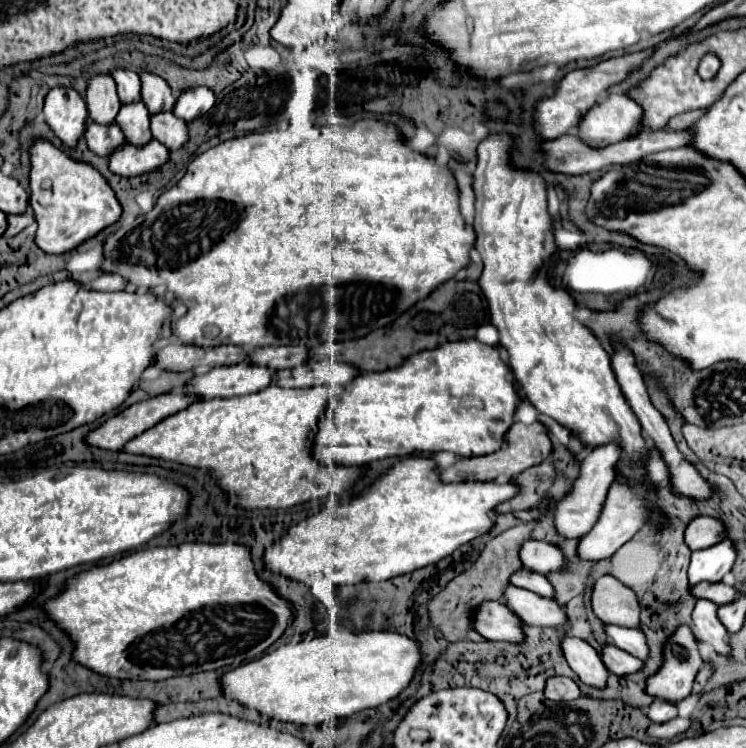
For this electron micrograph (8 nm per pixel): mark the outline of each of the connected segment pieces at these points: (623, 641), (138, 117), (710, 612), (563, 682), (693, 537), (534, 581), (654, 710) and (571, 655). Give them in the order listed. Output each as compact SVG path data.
M606 625L606 633L608 633L608 637L612 639L612 643L616 647L628 651L630 655L636 655L642 661L646 661L650 657L648 639L640 629L626 629L626 627Z
M142 101L132 103L130 107L120 107L118 127L126 135L126 141L134 147L144 147L148 141L152 141L150 115Z
M698 599L694 613L692 613L692 623L694 623L694 633L700 643L710 643L718 653L726 655L730 651L728 647L728 631L722 627L718 621L718 605L708 601L708 599Z
M552 677L546 683L544 695L552 701L574 701L580 697L580 689L570 677Z
M696 517L686 527L686 545L690 551L708 549L726 539L724 525L714 517Z
M516 571L512 575L512 585L518 585L522 589L528 589L540 597L546 597L546 599L554 599L556 591L554 587L550 585L550 581L546 579L546 575L538 575L534 571Z
M654 699L652 705L648 707L648 719L650 719L652 723L668 723L668 721L672 721L676 715L678 715L676 705L666 703L666 701L662 701L662 699Z
M566 637L562 641L562 649L568 665L574 669L574 673L580 677L582 683L598 689L606 687L608 671L602 663L600 653L592 645L576 637Z

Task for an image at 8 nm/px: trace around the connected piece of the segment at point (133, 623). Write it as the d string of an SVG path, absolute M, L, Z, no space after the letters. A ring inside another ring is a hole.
M180 543L180 545L174 545L174 547L140 549L136 553L130 553L126 557L122 557L122 559L112 561L110 565L92 567L90 571L80 573L76 579L68 581L64 593L60 593L58 597L54 597L54 599L50 599L46 603L46 613L48 613L50 619L54 619L62 629L66 629L72 635L72 639L76 643L74 659L78 663L88 665L96 673L104 673L104 675L118 677L118 679L162 681L162 679L178 677L178 675L192 675L192 673L200 673L200 671L236 667L236 665L242 665L246 661L256 659L272 643L276 643L282 637L282 633L288 629L288 625L296 617L296 607L290 601L286 601L284 597L280 597L280 593L274 587L270 587L266 581L262 581L254 573L254 569L252 569L252 551L250 551L248 545L240 545L240 543Z

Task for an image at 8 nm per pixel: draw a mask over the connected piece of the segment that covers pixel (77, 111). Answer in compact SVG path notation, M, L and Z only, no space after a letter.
M56 87L46 95L44 117L54 135L70 149L78 145L86 131L86 101L70 87Z

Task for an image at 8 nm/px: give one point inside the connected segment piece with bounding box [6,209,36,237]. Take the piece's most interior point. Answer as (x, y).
(16, 223)

